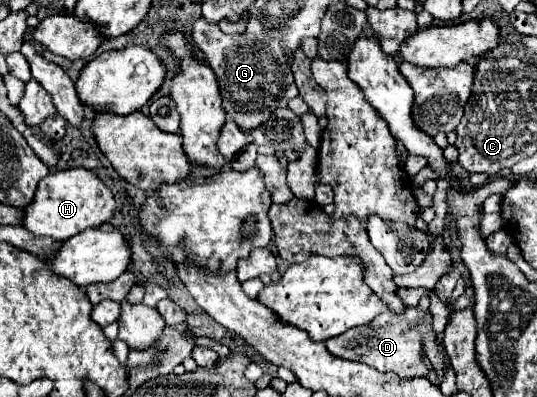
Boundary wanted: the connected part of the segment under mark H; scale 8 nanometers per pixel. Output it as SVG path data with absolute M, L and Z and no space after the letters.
M65 169L49 173L35 193L35 201L25 209L23 227L35 235L45 235L57 241L67 241L73 235L107 223L115 213L111 189L89 169Z

